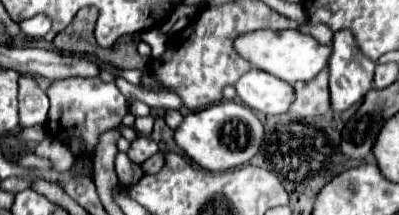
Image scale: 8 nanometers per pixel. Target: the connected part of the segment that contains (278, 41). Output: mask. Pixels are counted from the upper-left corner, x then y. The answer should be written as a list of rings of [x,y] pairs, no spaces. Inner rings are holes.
[[[272,29],[250,31],[250,33],[244,33],[234,39],[234,49],[252,67],[272,73],[274,77],[278,77],[286,83],[314,79],[322,71],[322,67],[326,67],[330,55],[332,55],[330,47],[320,45],[312,35],[300,33],[298,29],[296,31],[294,29],[290,29],[290,31],[272,31]]]

